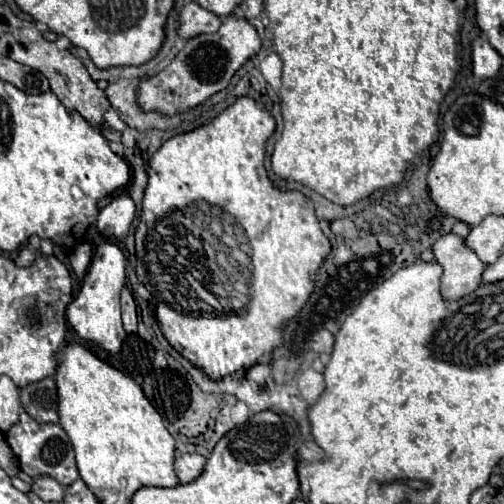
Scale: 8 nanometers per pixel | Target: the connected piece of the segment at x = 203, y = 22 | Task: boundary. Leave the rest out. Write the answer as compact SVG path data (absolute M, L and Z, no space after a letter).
M190 2L180 12L180 38L184 40L206 32L216 32L220 26L222 26L222 18L202 8L196 2Z

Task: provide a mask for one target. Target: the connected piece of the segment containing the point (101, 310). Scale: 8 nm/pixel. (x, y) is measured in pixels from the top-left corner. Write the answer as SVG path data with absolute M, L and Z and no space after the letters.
M116 244L96 246L92 264L82 280L78 296L66 308L66 320L72 330L86 342L94 342L110 354L120 352L126 332L122 328L120 290L126 284L126 264L124 254Z

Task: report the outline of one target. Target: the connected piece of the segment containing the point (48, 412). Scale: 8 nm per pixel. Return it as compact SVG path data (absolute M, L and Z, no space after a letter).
M52 376L28 384L22 388L22 406L24 410L40 424L44 422L58 422L58 392L56 382Z

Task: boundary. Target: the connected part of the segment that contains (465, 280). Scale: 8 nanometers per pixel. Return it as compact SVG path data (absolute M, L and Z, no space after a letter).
M444 234L434 244L436 260L444 266L442 290L444 298L462 298L476 290L482 282L486 264L464 244L458 234Z

